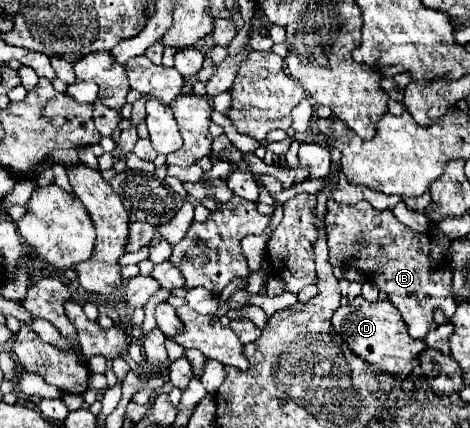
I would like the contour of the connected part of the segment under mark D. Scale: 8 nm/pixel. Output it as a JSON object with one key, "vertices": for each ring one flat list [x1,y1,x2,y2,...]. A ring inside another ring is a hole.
{"vertices":[[357,296,333,312,331,324,355,354,393,376,407,376,413,368,417,368,419,354,427,348,425,340,413,340,407,334,407,324,391,300,367,302,363,296]]}

